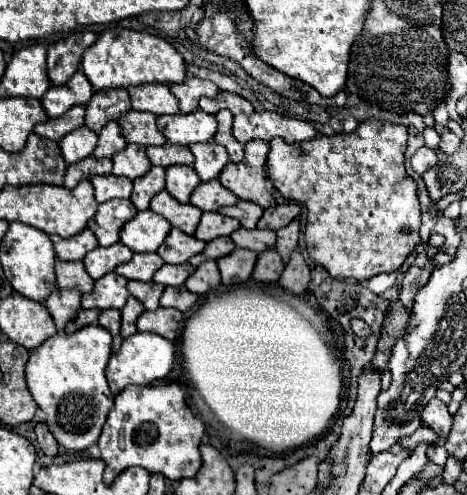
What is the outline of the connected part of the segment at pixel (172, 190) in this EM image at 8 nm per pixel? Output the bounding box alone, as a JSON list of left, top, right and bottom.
[166,166,200,204]

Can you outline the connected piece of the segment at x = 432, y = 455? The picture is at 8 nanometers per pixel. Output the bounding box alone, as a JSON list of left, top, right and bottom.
[427,446,449,468]

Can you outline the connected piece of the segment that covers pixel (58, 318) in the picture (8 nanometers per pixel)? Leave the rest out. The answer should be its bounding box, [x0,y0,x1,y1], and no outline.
[44,288,80,332]

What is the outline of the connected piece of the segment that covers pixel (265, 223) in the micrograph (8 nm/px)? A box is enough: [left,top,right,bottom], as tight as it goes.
[258,204,300,230]

